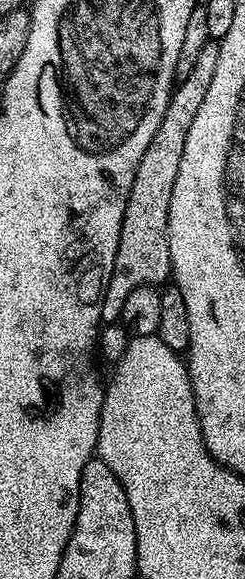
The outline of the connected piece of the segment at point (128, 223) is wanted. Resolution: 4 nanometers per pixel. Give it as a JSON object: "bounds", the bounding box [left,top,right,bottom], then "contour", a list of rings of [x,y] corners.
{"bounds":[101,41,220,324],"contour":[[[220,41],[208,42],[203,52],[199,52],[199,60],[195,60],[191,76],[176,83],[173,95],[169,97],[167,112],[163,112],[163,120],[151,144],[147,144],[143,160],[139,160],[139,168],[135,172],[131,196],[127,200],[123,216],[123,228],[119,232],[119,248],[115,252],[113,275],[105,285],[105,295],[101,297],[102,323],[113,324],[120,319],[123,302],[127,300],[127,296],[131,296],[131,292],[135,292],[135,288],[160,287],[170,281],[173,269],[169,247],[171,191],[175,189],[175,176],[179,176],[183,147],[187,145],[187,132],[191,132],[191,124],[207,96],[207,88],[211,88],[212,78],[215,77],[215,64],[219,64],[220,47]]]}

